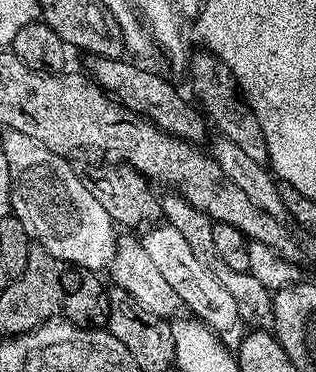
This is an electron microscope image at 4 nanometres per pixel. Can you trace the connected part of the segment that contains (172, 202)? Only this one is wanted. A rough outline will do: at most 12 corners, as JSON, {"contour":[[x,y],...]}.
{"contour":[[177,193],[161,214],[226,288],[240,321],[272,323],[271,292],[214,251],[214,223]]}

